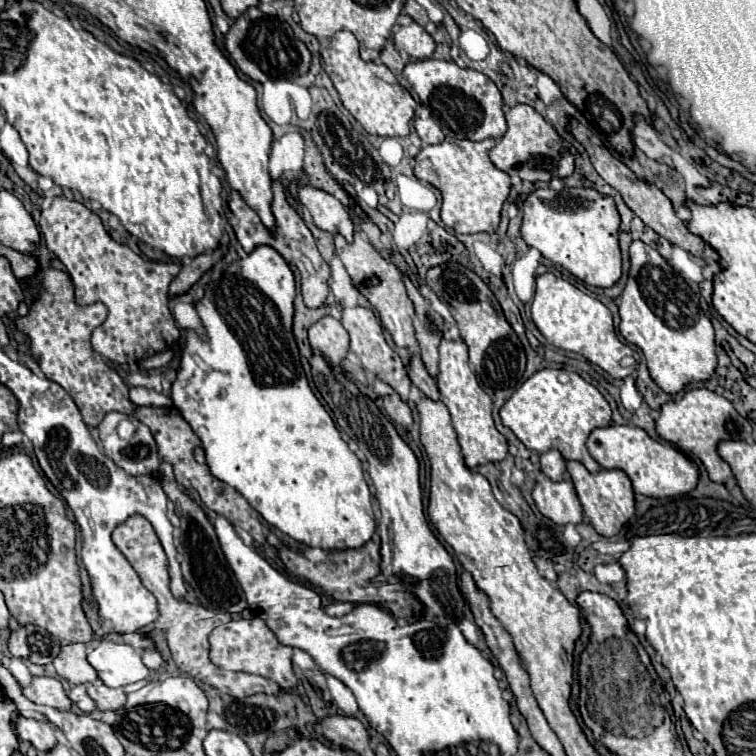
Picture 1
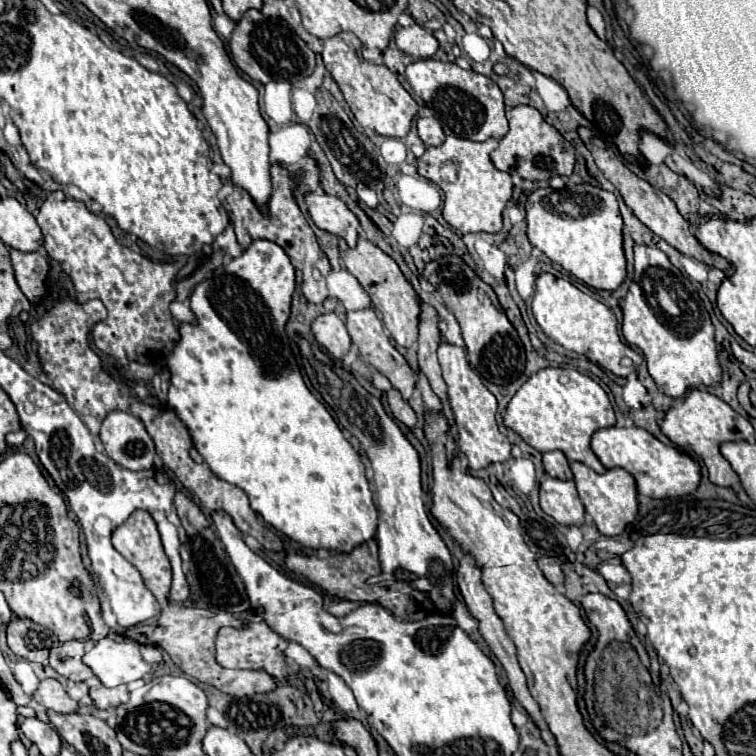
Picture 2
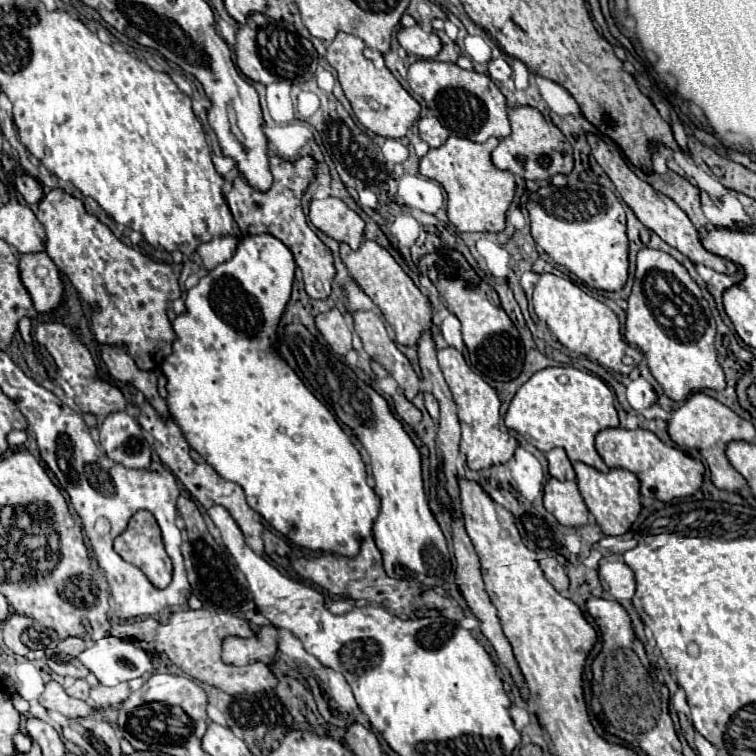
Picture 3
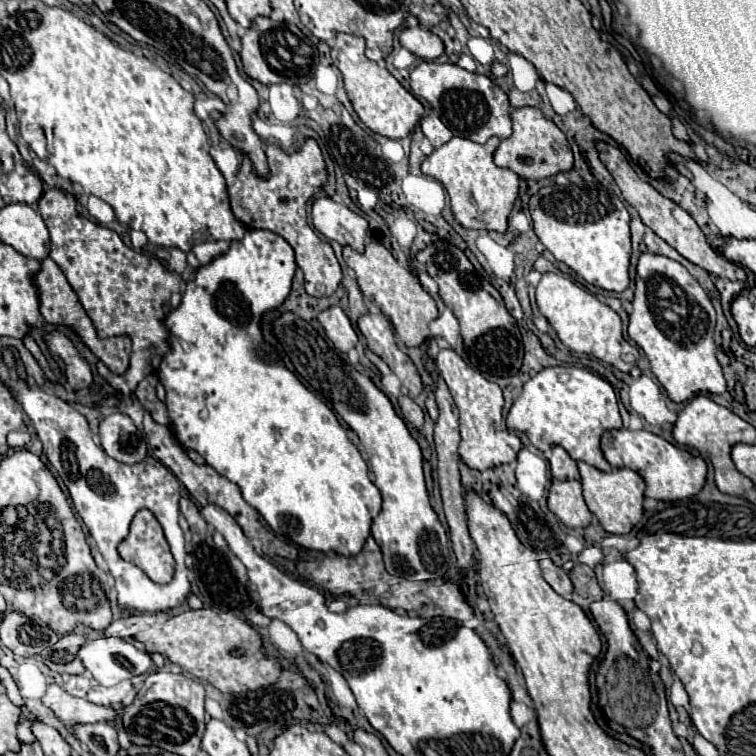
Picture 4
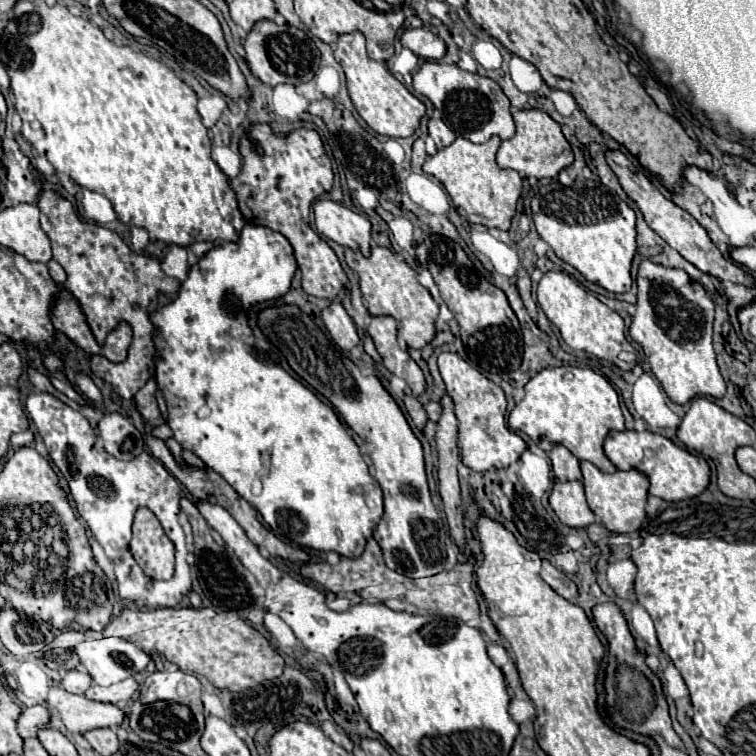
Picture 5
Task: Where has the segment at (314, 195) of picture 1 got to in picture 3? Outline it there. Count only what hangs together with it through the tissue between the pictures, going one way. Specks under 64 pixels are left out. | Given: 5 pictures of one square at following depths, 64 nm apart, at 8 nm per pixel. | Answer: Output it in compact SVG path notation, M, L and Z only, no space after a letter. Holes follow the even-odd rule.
M312 198L308 216L318 230L338 242L346 242L352 250L356 250L364 240L364 220L340 198Z

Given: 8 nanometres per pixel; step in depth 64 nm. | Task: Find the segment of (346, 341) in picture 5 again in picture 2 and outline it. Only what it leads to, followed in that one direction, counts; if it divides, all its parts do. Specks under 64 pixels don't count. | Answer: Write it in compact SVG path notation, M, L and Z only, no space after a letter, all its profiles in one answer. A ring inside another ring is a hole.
M332 312L322 314L312 322L312 334L314 334L314 340L322 348L326 348L326 352L336 360L346 356L350 350L352 342L350 342L348 330L346 330L344 322Z

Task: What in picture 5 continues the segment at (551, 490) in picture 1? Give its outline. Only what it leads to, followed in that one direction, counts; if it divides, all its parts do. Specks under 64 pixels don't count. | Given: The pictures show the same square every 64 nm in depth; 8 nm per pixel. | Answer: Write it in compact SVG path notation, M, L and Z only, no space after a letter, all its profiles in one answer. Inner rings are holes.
M556 480L550 492L550 506L560 522L570 528L586 528L596 520L594 512L586 504L582 482Z

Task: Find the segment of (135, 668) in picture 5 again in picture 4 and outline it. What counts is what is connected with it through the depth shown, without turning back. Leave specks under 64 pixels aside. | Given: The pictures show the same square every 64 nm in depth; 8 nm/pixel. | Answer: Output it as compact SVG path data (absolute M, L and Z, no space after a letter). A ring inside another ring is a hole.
M96 638L86 640L78 652L82 664L94 680L102 686L114 686L150 670L152 660L148 652L134 648L122 638Z

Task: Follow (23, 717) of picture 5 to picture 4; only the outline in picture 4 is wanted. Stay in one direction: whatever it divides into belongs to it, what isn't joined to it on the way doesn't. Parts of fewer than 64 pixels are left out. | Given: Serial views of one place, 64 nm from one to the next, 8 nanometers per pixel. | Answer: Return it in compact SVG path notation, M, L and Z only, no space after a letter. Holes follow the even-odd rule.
M24 720L24 722L20 722L18 724L18 734L16 734L16 738L20 740L20 744L32 744L34 742L34 734L30 732L30 720Z

